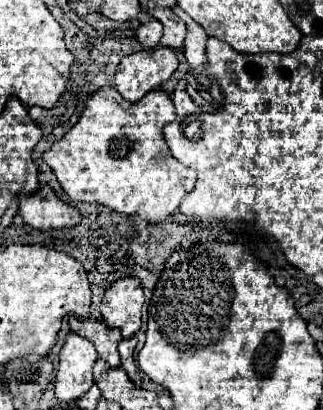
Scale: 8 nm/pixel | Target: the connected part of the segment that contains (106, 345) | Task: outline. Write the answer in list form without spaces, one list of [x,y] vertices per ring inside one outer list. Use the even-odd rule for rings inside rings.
[[[69,317],[69,325],[73,333],[93,341],[101,359],[105,359],[111,367],[119,365],[117,343],[123,339],[119,331],[115,331],[113,327],[107,327],[103,321],[91,321],[91,319],[81,319],[81,317]]]

